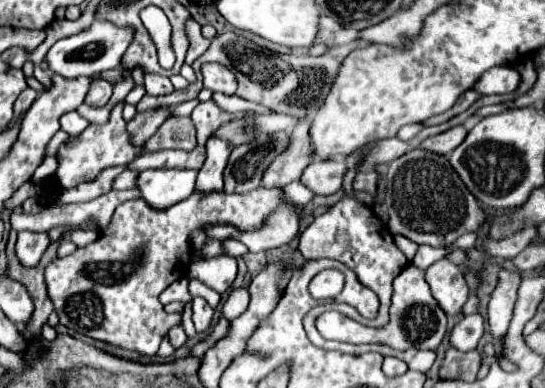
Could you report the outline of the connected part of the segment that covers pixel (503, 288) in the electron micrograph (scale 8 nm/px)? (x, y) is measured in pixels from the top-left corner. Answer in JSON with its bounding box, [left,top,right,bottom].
[488,269,520,337]

